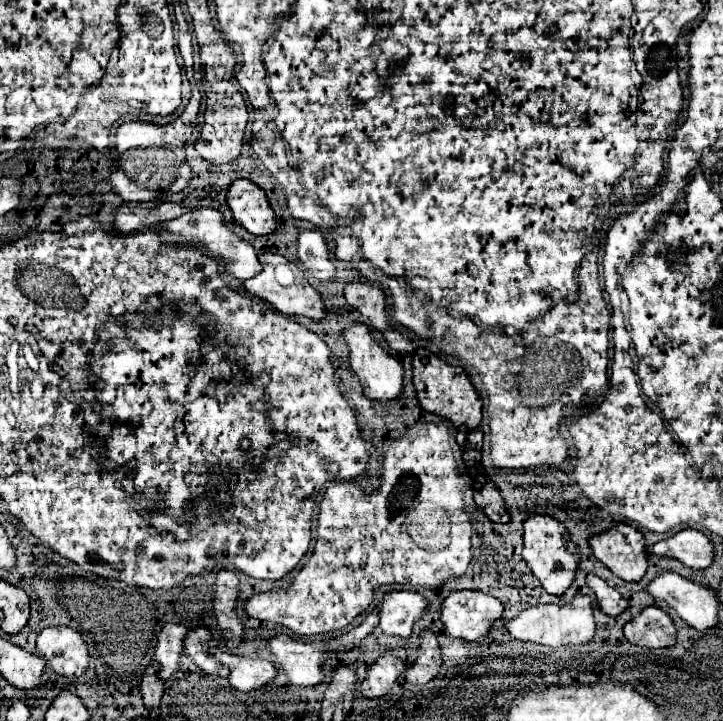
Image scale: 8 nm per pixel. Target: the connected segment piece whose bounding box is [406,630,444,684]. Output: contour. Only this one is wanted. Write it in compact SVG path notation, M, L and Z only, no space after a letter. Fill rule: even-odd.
M426 630L422 634L422 646L418 648L418 658L406 672L406 680L410 684L426 684L440 674L442 662L444 660L440 654L440 642L432 630Z

